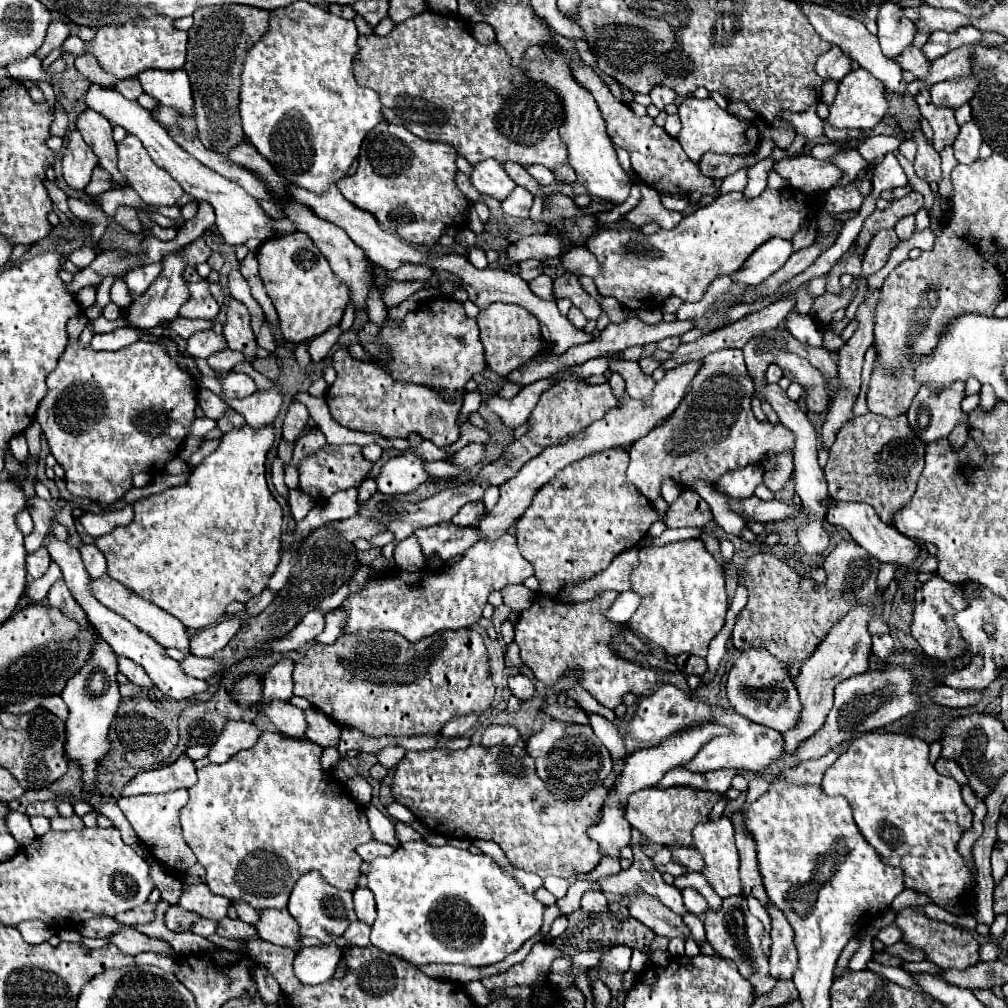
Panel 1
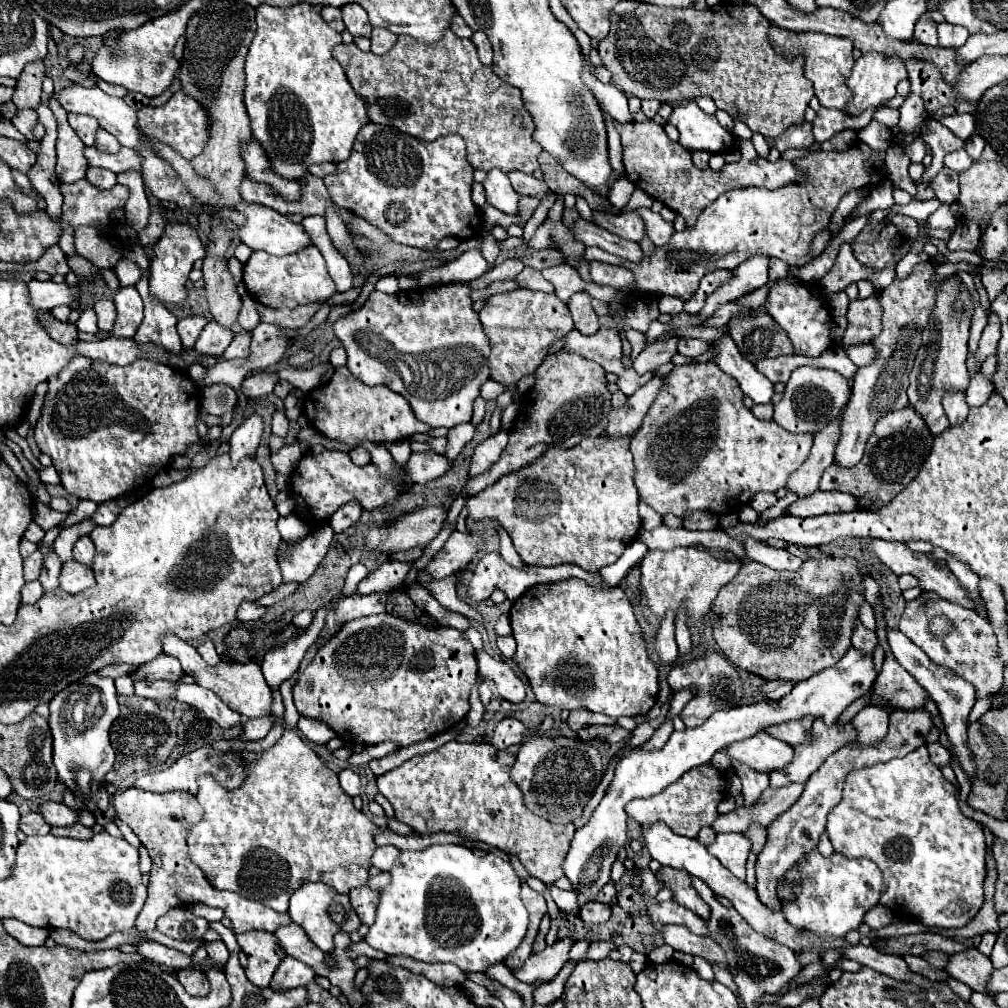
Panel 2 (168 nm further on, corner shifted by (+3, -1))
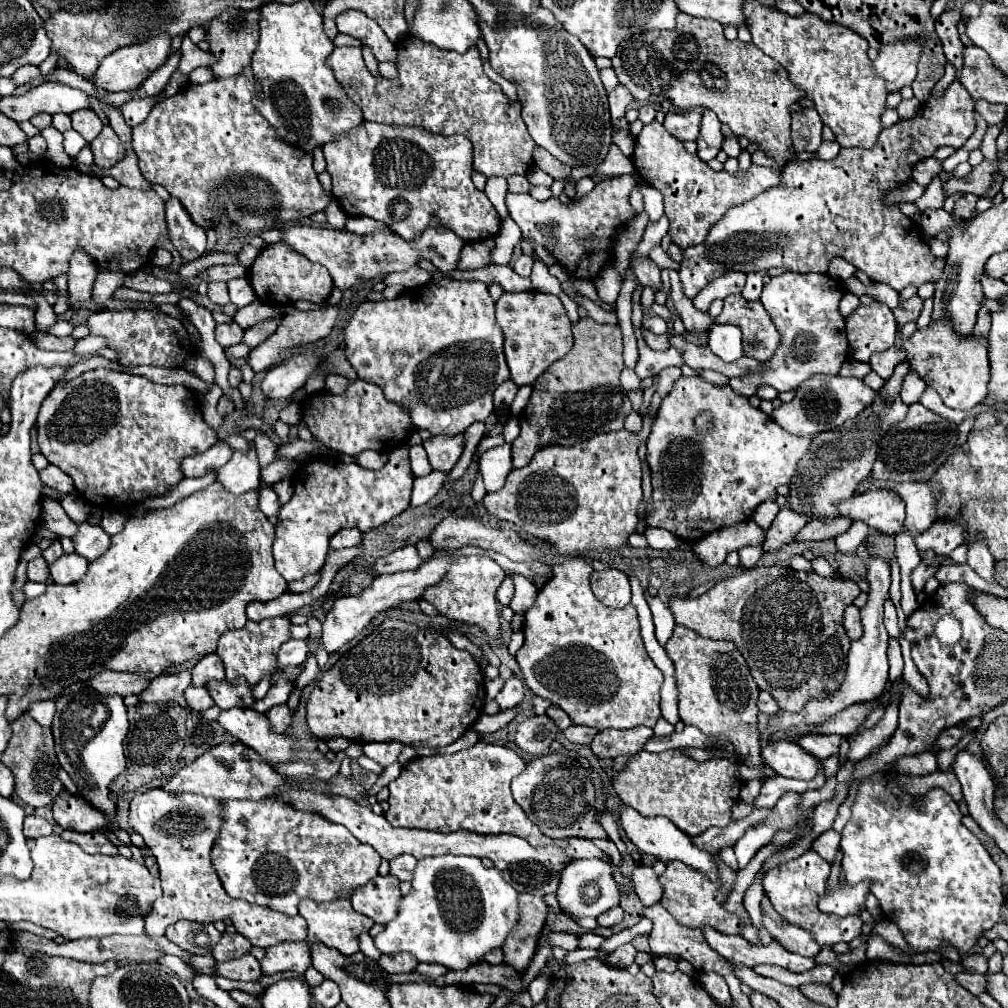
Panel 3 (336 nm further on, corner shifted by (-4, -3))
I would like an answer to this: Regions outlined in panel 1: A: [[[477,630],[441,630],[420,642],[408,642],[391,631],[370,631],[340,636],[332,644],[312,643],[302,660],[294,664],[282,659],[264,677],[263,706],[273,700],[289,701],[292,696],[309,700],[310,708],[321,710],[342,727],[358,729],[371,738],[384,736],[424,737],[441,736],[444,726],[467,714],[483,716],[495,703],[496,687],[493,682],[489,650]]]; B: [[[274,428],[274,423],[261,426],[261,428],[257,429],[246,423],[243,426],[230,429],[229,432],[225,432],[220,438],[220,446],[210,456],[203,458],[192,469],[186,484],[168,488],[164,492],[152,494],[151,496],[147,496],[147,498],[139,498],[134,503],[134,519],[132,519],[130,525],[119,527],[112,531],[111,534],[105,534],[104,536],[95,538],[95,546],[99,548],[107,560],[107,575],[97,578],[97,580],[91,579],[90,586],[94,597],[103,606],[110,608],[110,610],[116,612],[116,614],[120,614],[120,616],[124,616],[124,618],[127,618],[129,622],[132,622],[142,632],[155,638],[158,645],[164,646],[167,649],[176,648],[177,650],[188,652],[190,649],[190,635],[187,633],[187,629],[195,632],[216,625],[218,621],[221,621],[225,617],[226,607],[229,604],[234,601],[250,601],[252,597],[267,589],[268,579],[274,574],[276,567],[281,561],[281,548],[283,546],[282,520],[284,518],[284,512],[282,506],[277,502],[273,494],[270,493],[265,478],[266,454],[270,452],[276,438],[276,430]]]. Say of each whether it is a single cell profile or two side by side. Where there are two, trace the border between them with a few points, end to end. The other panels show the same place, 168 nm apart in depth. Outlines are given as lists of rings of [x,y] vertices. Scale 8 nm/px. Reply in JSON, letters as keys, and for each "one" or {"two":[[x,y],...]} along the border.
{"A":{"two":[[295,664],[291,675],[294,695]]},"B":{"two":[[106,575],[109,575],[138,595],[171,613],[186,629]]}}

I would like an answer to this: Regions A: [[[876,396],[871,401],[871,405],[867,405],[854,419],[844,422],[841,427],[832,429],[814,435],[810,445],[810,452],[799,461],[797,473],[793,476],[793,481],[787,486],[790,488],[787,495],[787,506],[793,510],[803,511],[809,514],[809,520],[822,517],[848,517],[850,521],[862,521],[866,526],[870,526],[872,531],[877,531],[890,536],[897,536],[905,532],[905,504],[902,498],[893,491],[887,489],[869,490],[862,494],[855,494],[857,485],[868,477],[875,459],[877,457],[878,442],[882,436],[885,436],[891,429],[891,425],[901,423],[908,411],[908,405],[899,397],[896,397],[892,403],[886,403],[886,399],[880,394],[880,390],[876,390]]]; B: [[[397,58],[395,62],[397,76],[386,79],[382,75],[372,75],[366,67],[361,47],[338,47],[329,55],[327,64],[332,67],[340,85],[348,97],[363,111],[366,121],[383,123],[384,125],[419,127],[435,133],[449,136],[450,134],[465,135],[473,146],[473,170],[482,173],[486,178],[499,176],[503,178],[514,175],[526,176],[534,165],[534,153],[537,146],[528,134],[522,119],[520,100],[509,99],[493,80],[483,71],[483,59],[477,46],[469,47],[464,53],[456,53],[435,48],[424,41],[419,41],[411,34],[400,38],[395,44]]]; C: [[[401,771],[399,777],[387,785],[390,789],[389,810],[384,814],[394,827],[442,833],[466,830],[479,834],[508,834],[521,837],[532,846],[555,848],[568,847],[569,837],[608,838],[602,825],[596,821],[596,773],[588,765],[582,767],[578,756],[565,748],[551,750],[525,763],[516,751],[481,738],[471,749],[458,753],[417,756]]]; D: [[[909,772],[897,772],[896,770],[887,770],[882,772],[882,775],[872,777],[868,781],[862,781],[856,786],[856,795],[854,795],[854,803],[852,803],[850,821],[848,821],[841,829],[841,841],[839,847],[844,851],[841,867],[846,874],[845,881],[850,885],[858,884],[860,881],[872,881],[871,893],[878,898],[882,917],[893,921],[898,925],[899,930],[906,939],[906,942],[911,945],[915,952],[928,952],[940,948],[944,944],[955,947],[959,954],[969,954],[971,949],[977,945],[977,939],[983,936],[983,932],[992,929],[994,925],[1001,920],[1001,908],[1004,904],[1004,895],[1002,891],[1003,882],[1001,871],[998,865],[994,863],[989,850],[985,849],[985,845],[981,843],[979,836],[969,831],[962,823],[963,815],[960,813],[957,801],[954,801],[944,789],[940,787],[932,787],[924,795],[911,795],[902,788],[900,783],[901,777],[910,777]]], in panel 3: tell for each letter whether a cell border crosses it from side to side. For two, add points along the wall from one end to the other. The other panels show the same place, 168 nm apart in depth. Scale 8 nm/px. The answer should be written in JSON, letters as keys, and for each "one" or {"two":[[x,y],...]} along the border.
{"A":{"two":[[854,494],[843,498],[834,507],[839,515]]},"B":"one","C":{"two":[[526,763],[525,767],[510,782],[510,790],[515,802],[546,835],[568,838]]},"D":"one"}

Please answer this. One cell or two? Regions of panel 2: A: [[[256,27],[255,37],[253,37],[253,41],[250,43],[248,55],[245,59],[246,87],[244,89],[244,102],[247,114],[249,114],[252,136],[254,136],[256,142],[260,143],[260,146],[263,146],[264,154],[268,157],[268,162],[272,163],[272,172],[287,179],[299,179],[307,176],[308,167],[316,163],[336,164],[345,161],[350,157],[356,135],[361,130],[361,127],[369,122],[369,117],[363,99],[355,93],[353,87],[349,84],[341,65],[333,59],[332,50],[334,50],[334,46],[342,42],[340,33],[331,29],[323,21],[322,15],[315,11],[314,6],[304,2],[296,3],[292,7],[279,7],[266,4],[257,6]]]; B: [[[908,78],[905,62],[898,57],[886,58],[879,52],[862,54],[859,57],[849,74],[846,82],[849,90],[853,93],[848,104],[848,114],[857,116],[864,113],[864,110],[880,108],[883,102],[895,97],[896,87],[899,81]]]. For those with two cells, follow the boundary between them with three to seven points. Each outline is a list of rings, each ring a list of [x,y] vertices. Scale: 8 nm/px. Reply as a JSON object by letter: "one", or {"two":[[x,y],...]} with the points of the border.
{"A":"one","B":"one"}

